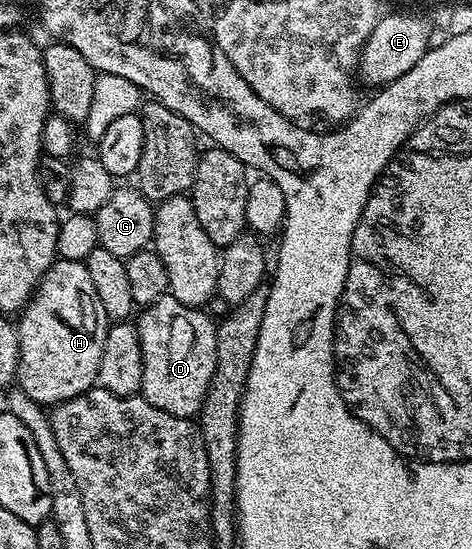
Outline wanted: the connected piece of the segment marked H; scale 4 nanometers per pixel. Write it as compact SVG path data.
M57 259L51 270L40 279L40 285L33 292L28 305L19 313L18 319L20 365L16 371L16 379L18 388L32 400L36 400L41 406L55 406L90 390L97 383L104 333L110 321L96 301L94 281L90 279L90 270L86 270L84 261Z

